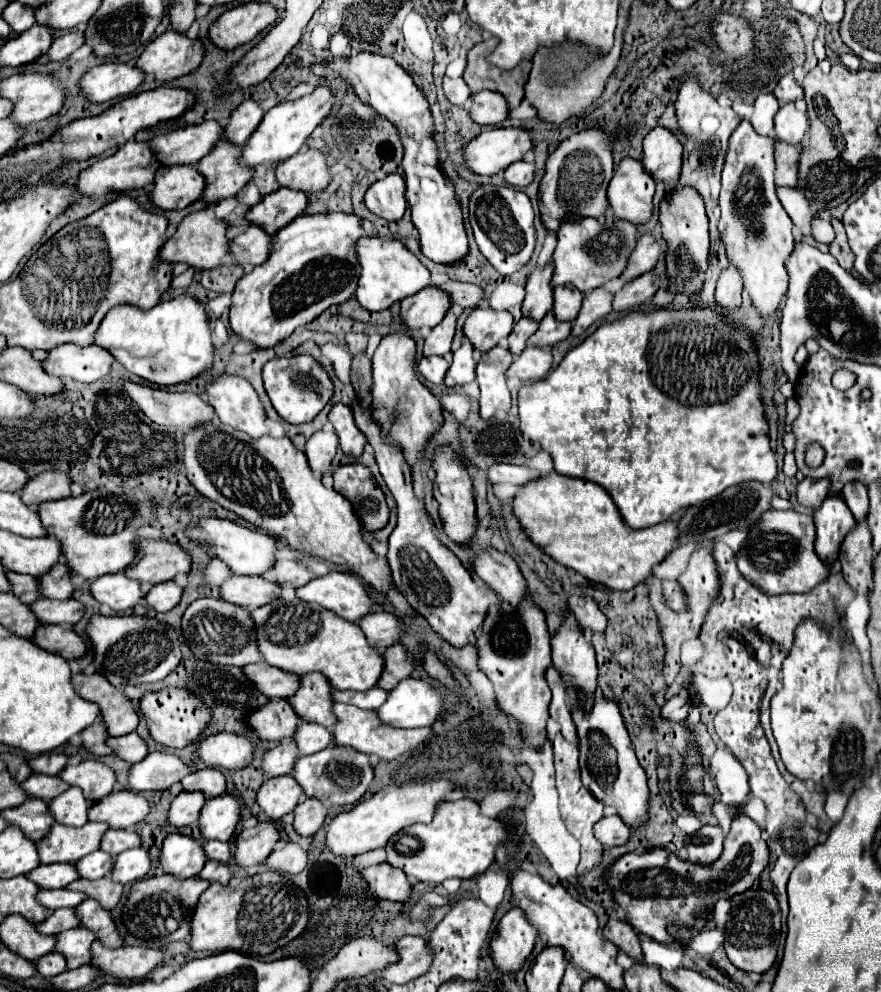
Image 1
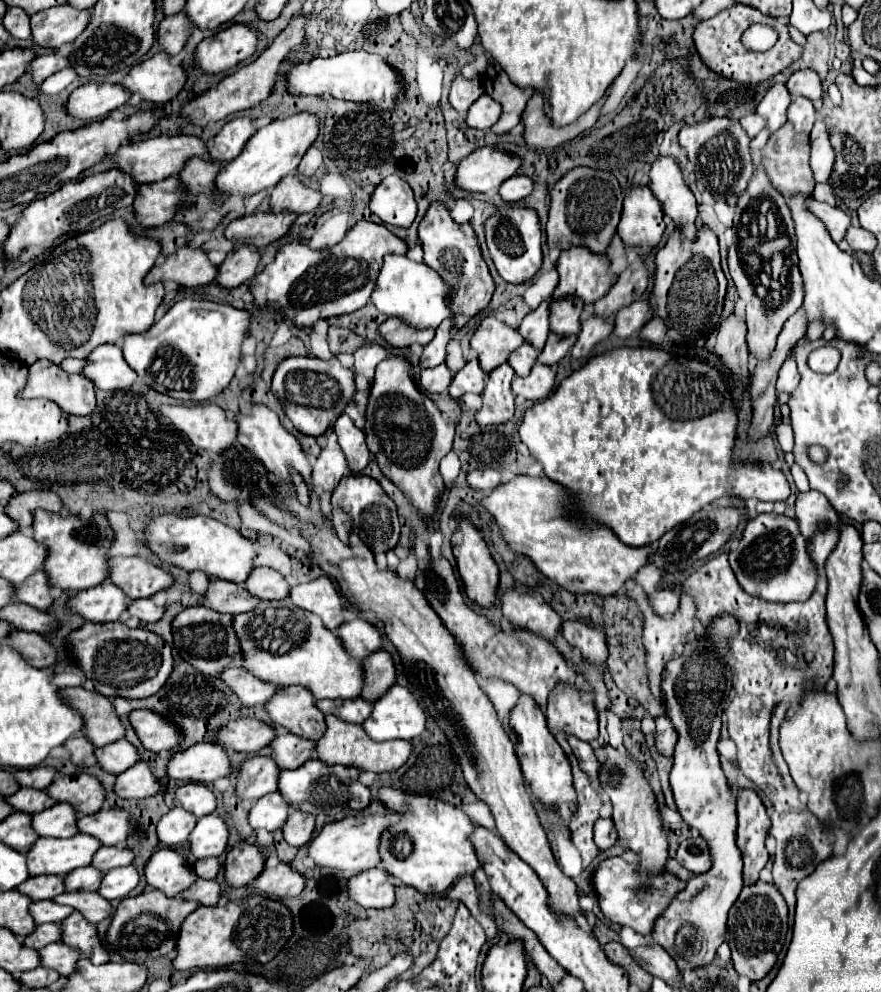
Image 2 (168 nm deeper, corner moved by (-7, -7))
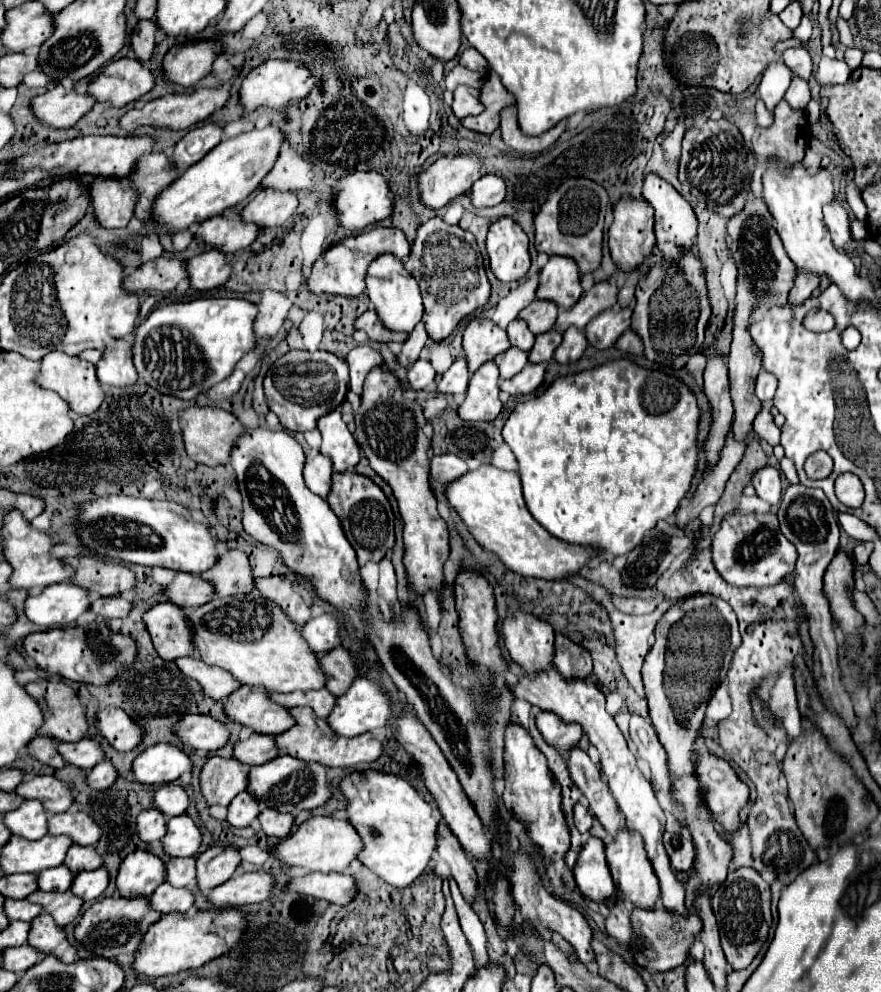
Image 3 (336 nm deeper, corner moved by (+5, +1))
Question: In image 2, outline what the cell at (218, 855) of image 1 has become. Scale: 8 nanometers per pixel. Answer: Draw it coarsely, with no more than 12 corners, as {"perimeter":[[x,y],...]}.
{"perimeter":[[219,857],[195,861],[193,871],[201,879],[215,879]]}

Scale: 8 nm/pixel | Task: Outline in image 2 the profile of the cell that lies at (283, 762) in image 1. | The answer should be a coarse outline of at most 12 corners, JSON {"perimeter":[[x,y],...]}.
{"perimeter":[[271,757],[243,763],[237,795],[253,803],[277,791],[279,765]]}

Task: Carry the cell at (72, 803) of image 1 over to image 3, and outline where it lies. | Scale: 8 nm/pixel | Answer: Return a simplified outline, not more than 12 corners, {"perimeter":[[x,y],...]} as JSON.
{"perimeter":[[35,799],[3,817],[13,835],[29,841],[47,835],[47,811]]}

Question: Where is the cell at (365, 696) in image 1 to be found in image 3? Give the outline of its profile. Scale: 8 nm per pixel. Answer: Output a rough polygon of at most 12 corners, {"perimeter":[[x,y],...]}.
{"perimeter":[[327,689],[269,693],[271,701],[291,709],[309,705],[325,719],[335,697]]}

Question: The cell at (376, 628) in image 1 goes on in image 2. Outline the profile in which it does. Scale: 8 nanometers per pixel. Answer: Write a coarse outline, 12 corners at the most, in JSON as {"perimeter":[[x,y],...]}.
{"perimeter":[[365,619],[337,629],[357,661],[379,651],[379,629]]}

